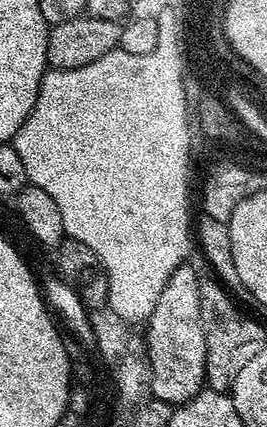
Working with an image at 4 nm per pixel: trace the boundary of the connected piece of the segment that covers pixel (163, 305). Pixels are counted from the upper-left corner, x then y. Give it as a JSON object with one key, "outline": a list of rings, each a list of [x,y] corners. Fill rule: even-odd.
{"outline":[[[190,265],[178,267],[168,277],[164,293],[150,318],[144,323],[146,345],[144,354],[149,359],[149,394],[160,401],[175,405],[188,402],[203,390],[206,381],[206,338],[200,313],[200,275]]]}

